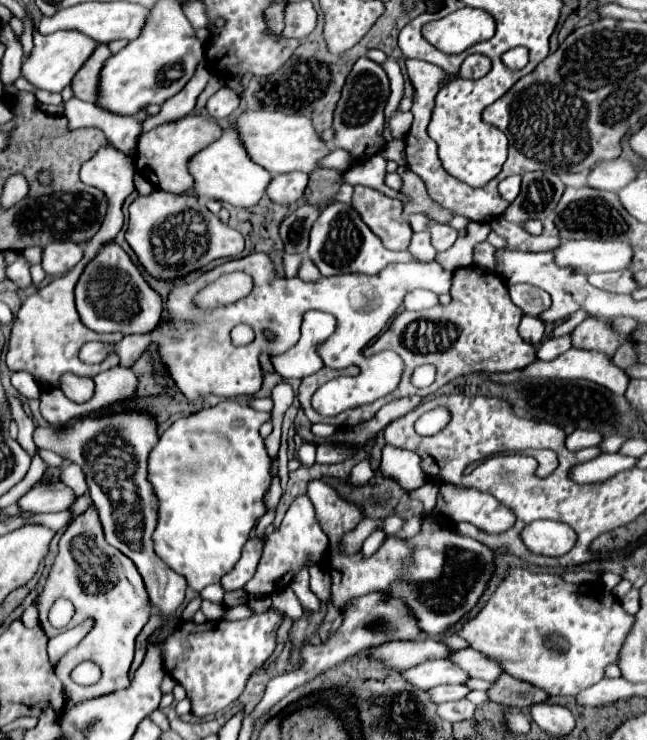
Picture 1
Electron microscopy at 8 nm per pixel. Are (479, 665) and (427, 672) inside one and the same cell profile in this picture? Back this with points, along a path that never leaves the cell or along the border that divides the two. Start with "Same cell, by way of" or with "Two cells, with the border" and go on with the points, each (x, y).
Two cells, with the border (448, 659), (451, 662), (453, 662), (453, 664), (459, 665), (462, 669), (464, 669), (464, 671), (470, 676), (470, 678)

